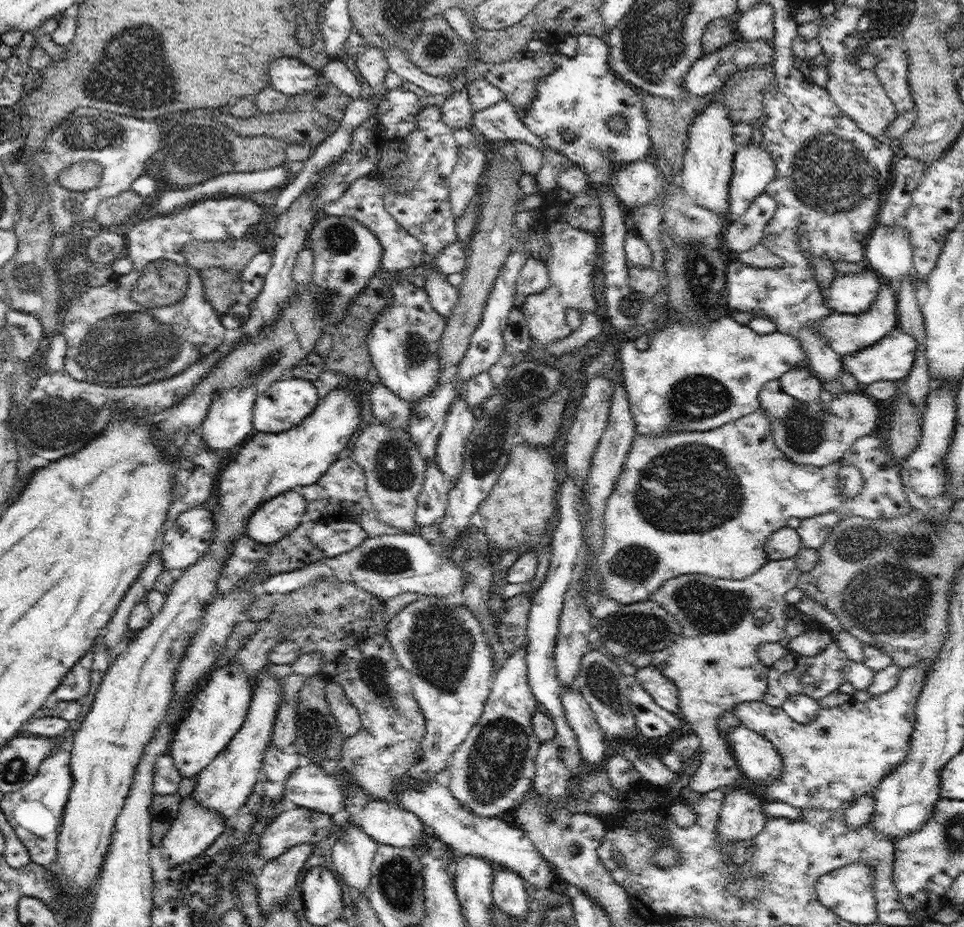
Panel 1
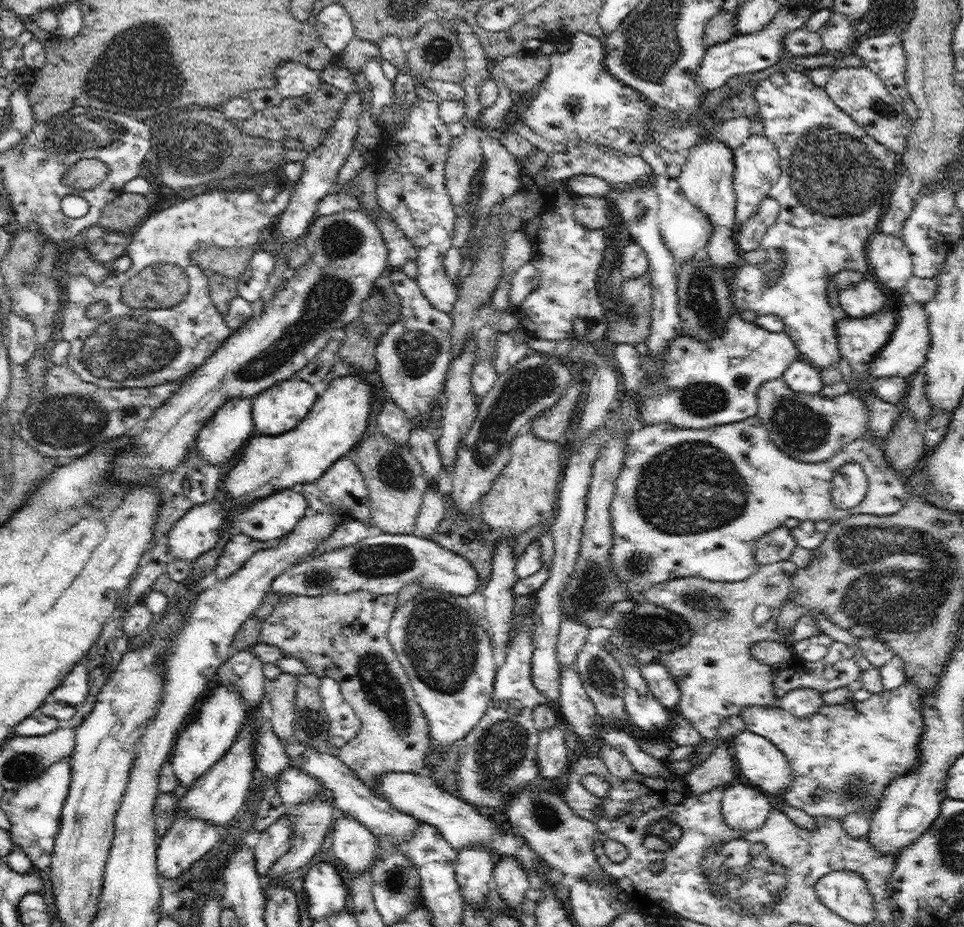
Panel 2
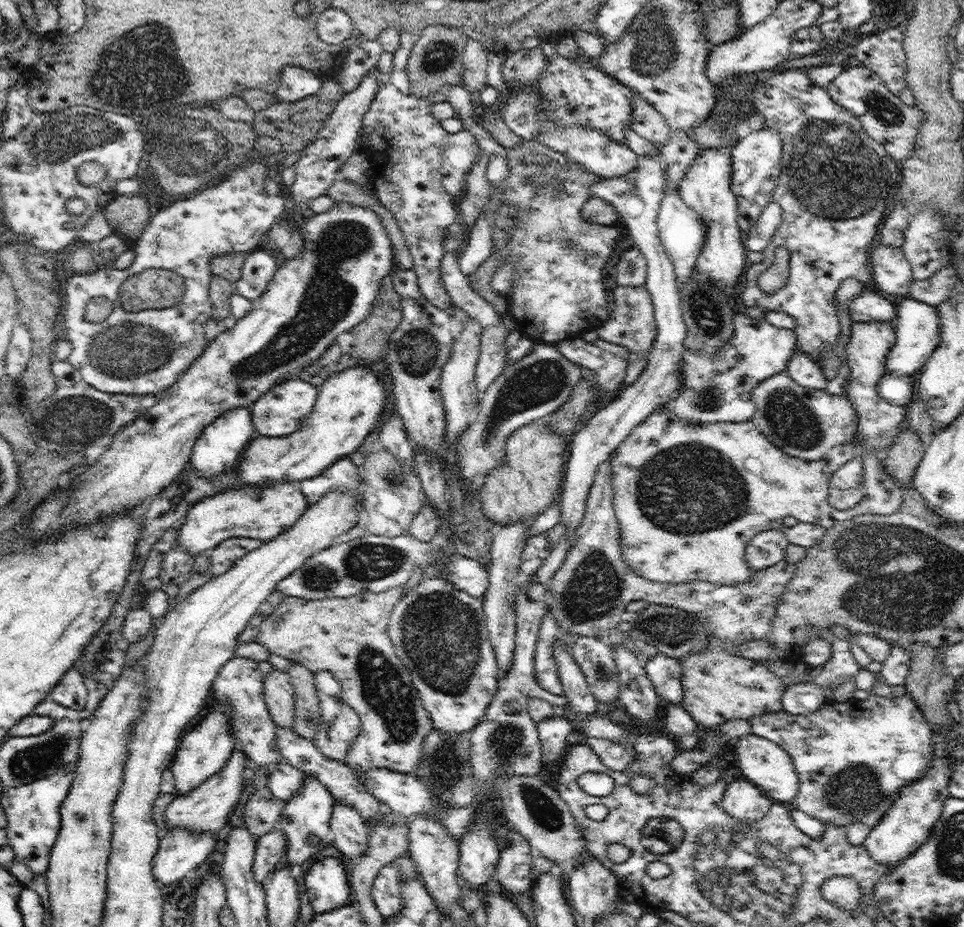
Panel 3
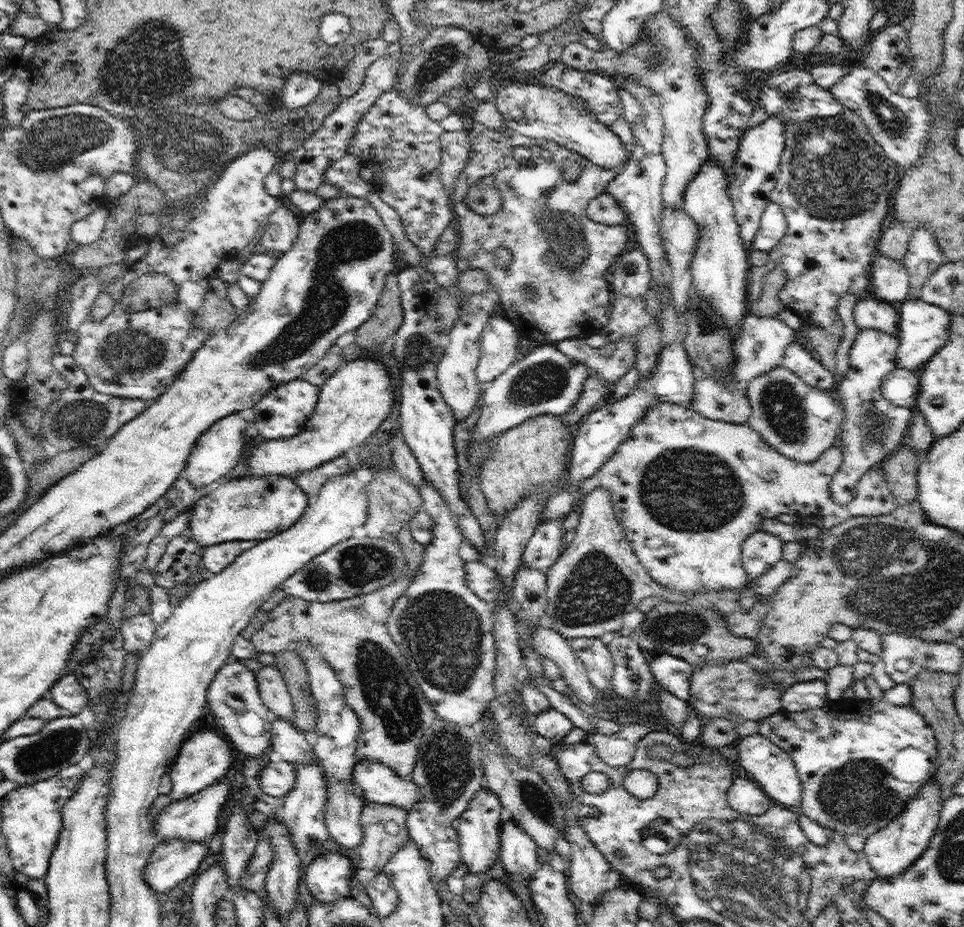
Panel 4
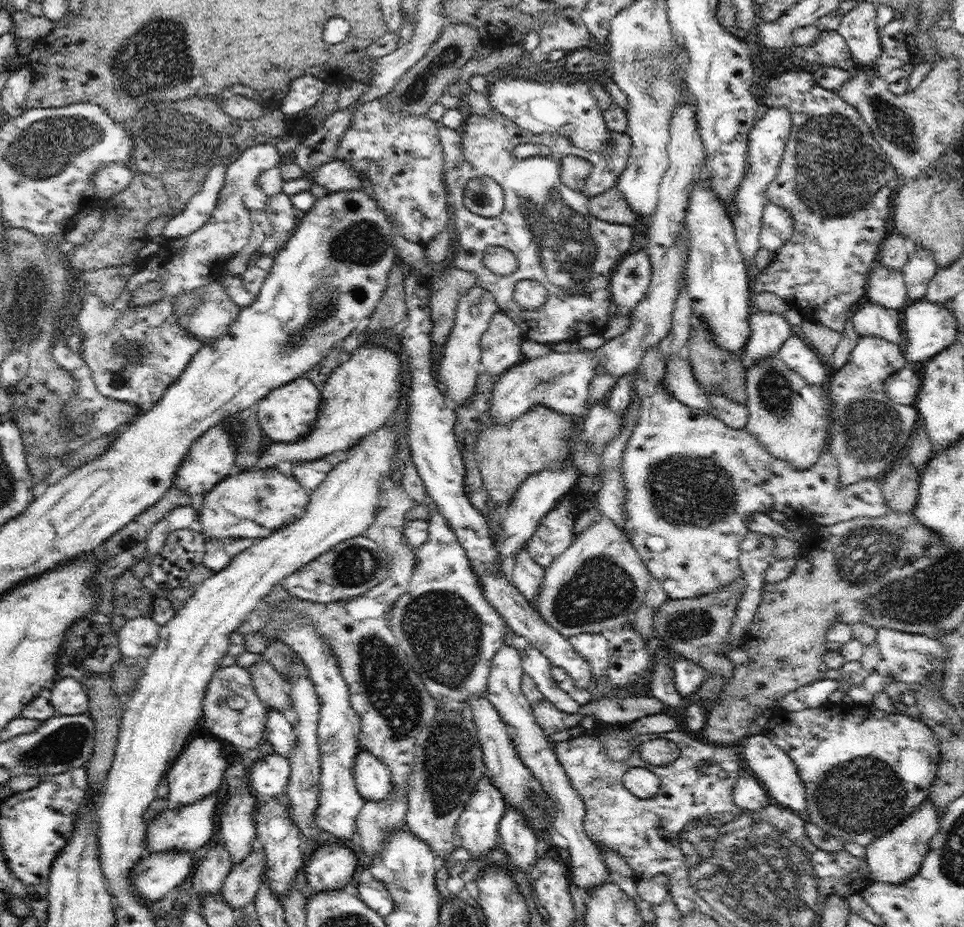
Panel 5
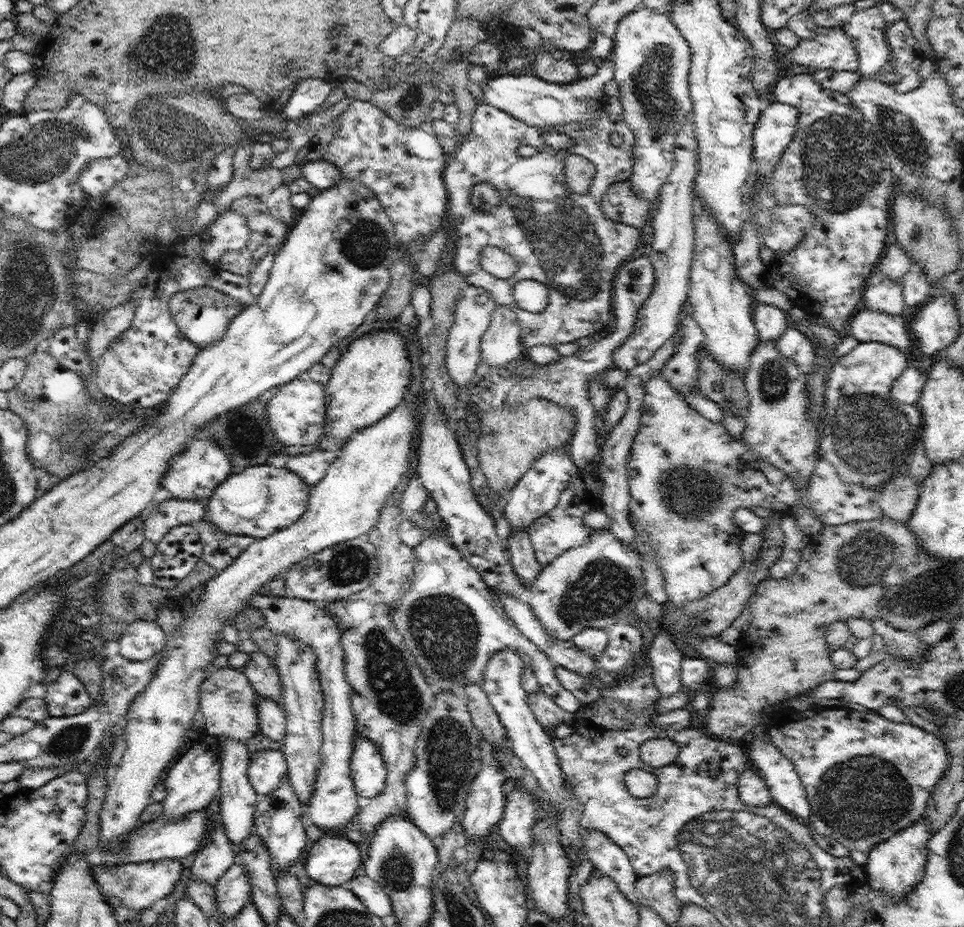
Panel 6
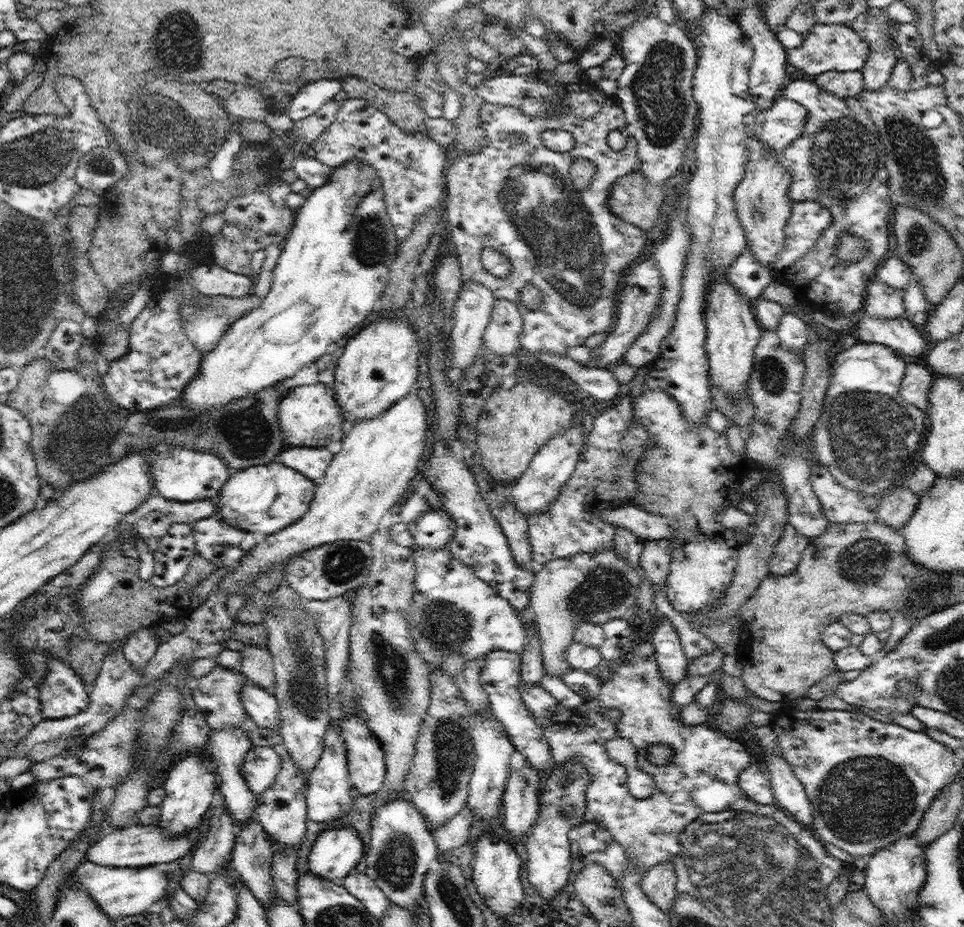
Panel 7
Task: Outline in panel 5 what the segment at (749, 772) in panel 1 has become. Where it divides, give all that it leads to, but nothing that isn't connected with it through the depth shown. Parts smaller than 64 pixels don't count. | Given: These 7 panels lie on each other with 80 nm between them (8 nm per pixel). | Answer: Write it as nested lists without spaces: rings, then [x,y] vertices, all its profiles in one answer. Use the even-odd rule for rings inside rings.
[[[760,734],[749,735],[741,756],[743,758],[742,764],[752,770],[758,782],[764,786],[767,793],[771,796],[773,802],[804,817],[807,810],[804,782],[800,779],[797,767],[787,753],[775,746],[770,741],[770,738]]]

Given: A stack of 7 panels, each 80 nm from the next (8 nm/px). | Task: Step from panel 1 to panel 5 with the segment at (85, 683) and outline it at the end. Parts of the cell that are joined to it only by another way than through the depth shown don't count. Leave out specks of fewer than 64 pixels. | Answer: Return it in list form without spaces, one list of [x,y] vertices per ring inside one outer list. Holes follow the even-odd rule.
[[[74,677],[57,678],[51,688],[50,704],[58,715],[88,713],[89,697],[86,686]]]

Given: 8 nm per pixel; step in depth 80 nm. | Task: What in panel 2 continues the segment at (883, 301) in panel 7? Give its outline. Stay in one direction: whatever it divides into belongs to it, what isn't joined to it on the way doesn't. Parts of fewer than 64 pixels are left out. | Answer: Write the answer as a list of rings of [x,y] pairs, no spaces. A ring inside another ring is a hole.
[[[878,231],[868,242],[866,258],[870,275],[881,286],[892,291],[902,290],[913,277],[913,263],[902,234],[884,235]]]

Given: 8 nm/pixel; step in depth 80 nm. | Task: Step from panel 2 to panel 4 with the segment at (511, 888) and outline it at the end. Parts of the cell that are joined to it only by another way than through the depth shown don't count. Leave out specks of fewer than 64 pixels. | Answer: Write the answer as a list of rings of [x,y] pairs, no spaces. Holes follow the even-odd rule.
[[[507,820],[501,825],[499,860],[510,876],[510,880],[527,884],[541,865],[538,862],[536,842],[515,821]]]

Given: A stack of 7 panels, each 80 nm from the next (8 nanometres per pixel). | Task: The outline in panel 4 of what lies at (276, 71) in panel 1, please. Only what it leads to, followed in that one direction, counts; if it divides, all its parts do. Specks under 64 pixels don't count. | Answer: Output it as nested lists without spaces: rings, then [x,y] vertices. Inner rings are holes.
[[[294,72],[285,80],[279,104],[290,110],[308,106],[320,94],[323,83],[324,81],[312,73]]]

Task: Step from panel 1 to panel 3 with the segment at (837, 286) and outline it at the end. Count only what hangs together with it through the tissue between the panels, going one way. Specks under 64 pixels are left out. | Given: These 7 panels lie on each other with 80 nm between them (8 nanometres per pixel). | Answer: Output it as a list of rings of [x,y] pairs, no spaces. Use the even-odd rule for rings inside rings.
[[[867,285],[861,293],[848,302],[849,315],[853,322],[894,322],[897,310],[890,300],[876,291],[873,286]]]

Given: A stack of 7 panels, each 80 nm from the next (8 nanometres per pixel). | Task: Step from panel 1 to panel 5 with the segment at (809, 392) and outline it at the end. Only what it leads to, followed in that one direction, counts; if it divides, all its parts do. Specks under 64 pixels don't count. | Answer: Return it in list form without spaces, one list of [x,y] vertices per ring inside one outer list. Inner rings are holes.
[[[792,333],[787,341],[777,350],[776,355],[794,372],[798,372],[810,384],[823,388],[830,382],[831,372],[820,362],[817,354],[806,341]]]

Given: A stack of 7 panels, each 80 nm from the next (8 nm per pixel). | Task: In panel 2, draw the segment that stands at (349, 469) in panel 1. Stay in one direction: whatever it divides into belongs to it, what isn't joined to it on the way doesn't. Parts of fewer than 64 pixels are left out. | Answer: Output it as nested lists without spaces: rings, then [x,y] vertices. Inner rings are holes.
[[[338,459],[318,480],[301,486],[300,492],[308,504],[305,511],[306,517],[333,510],[342,513],[347,520],[360,521],[368,526],[371,524],[367,486],[358,466],[350,459]]]

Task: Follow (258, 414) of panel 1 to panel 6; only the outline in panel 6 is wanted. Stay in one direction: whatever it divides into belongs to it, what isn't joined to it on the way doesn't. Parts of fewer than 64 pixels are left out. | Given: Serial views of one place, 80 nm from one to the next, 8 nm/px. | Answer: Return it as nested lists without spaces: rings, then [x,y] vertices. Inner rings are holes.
[[[294,379],[280,387],[274,397],[267,401],[266,417],[270,432],[279,438],[282,446],[308,449],[321,442],[327,434],[326,385],[316,381]]]

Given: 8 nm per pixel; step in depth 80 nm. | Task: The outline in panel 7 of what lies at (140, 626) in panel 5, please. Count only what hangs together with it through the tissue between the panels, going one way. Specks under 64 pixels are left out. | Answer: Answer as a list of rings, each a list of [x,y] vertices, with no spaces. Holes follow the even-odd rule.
[[[147,627],[133,632],[120,644],[127,661],[134,668],[145,670],[163,642],[148,631]]]

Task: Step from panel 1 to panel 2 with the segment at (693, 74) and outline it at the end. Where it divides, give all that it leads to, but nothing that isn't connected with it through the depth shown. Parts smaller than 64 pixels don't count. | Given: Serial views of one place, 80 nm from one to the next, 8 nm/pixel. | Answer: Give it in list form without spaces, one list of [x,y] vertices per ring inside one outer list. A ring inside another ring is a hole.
[[[789,1],[782,2],[772,22],[758,34],[734,35],[730,40],[707,47],[706,54],[697,72],[697,81],[707,90],[712,91],[727,84],[727,80],[744,72],[760,72],[777,64],[786,53],[784,39],[792,31],[802,29],[813,12],[809,5]]]

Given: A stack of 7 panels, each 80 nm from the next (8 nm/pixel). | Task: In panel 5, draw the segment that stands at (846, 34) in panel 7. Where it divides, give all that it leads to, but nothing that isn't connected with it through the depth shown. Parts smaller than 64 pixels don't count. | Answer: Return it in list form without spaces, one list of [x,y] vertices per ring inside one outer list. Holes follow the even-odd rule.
[[[822,31],[810,46],[791,44],[791,52],[802,60],[824,63],[824,66],[837,66],[848,71],[855,71],[858,67],[845,38],[836,31]]]

